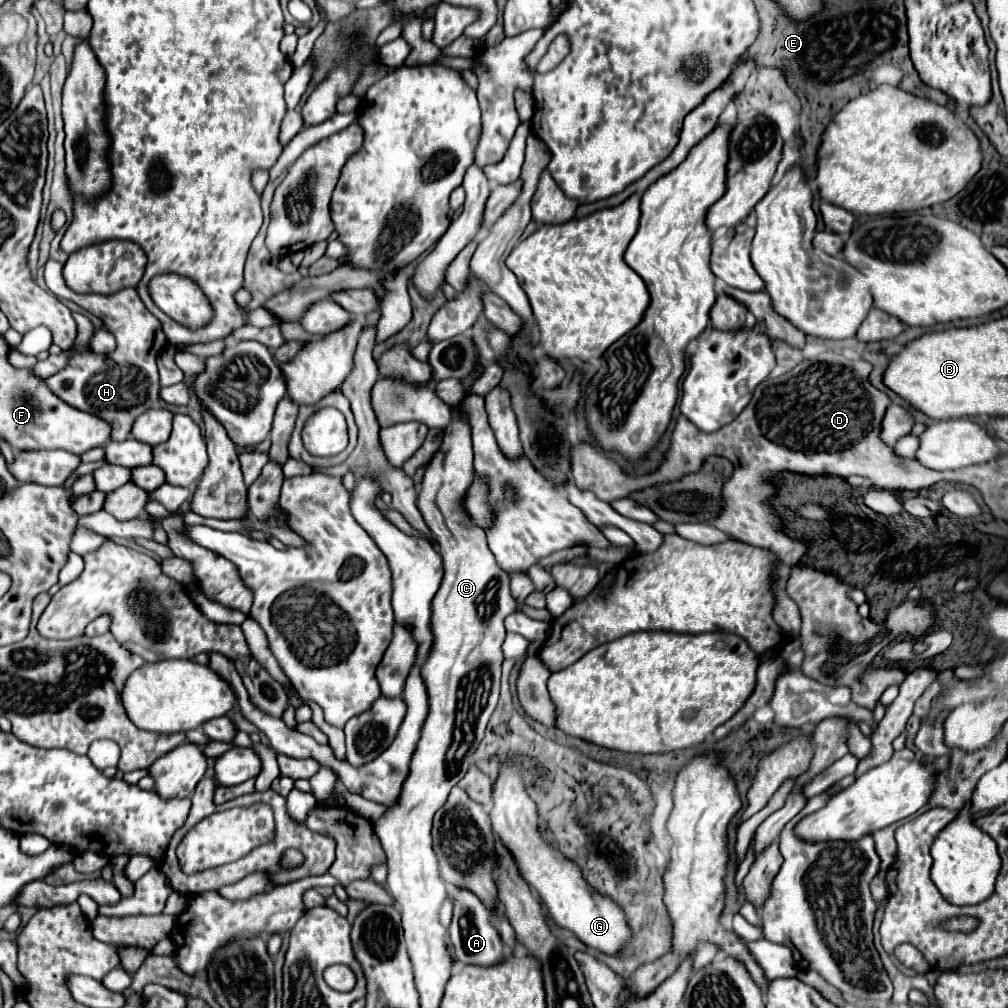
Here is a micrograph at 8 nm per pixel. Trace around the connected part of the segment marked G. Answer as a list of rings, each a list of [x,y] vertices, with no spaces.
[[[512,765],[502,769],[502,777],[494,783],[494,807],[490,821],[496,837],[510,851],[522,879],[534,889],[540,903],[546,907],[556,925],[572,931],[588,949],[596,949],[610,957],[620,957],[632,939],[632,929],[626,923],[624,909],[608,895],[594,891],[582,877],[580,867],[560,853],[540,831],[534,801],[522,789],[522,779]]]

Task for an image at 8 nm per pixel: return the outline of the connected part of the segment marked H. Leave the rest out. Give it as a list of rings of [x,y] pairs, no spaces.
[[[48,259],[44,267],[44,279],[54,295],[76,301],[82,309],[100,317],[104,321],[104,327],[110,329],[110,333],[114,335],[117,344],[116,349],[108,355],[98,355],[90,351],[82,353],[82,357],[74,357],[74,361],[70,361],[66,369],[44,379],[46,387],[64,403],[106,419],[112,425],[112,441],[128,439],[134,419],[144,411],[156,407],[160,401],[156,357],[168,343],[162,333],[160,321],[146,309],[136,289],[122,289],[110,295],[77,294],[70,291],[60,273],[60,263],[54,259]]]

